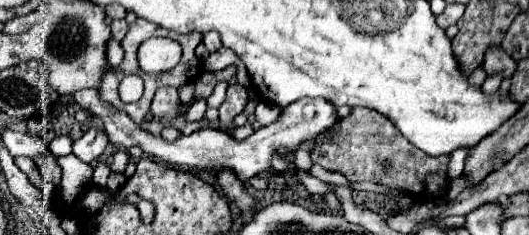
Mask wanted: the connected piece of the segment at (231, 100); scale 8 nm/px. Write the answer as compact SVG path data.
M240 83L230 85L226 93L226 101L220 105L220 123L228 127L234 121L234 117L244 111L246 103L248 103L246 87L242 87Z

